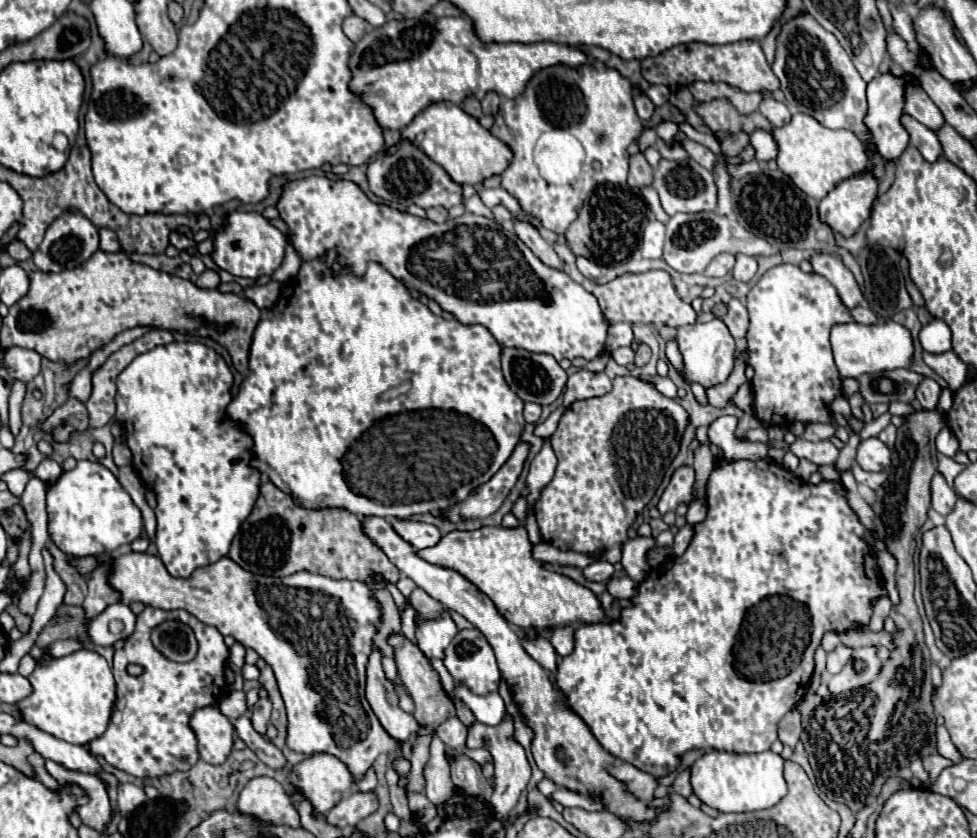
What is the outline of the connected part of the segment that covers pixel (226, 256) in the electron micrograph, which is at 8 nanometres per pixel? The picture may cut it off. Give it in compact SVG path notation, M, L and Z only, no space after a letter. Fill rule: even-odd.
M241 211L227 215L223 229L213 231L213 239L215 239L215 251L211 253L213 261L221 269L237 277L247 277L247 279L273 275L273 271L279 269L285 257L285 247L287 247L287 237L279 229L275 229L263 215L241 213Z

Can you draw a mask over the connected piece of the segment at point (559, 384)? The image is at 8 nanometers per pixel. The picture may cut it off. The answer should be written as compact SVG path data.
M503 347L501 349L501 365L503 365L503 375L507 385L523 399L523 401L533 401L539 405L549 405L553 403L567 381L567 373L561 369L561 365L555 361L555 357L547 353L531 353L525 349L517 347Z

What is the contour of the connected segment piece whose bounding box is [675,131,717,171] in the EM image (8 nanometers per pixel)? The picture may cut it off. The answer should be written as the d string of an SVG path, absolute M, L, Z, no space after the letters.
M677 133L675 135L675 141L689 153L689 157L691 159L695 159L699 165L703 165L705 169L709 169L709 171L713 171L713 167L715 167L715 163L717 163L717 157L707 149L707 147L703 147L703 145L699 145L699 143L695 143L695 141L691 141L685 133Z

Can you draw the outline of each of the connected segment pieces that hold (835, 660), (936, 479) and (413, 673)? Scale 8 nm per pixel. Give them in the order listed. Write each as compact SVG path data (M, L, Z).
M839 645L835 651L827 653L827 671L831 675L839 673L845 667L845 663L847 663L849 657L851 657L851 649L845 647L845 645Z
M935 473L931 479L931 495L933 495L933 509L941 515L949 515L957 501L957 493L947 485L941 473Z
M393 635L389 639L389 643L395 647L395 661L397 661L397 671L405 683L405 687L409 689L413 703L415 703L415 719L423 729L435 731L445 719L455 717L455 707L451 703L451 699L447 699L447 691L443 689L441 677L439 673L433 669L433 665L429 663L429 659L419 651L417 645L413 645L405 635Z

